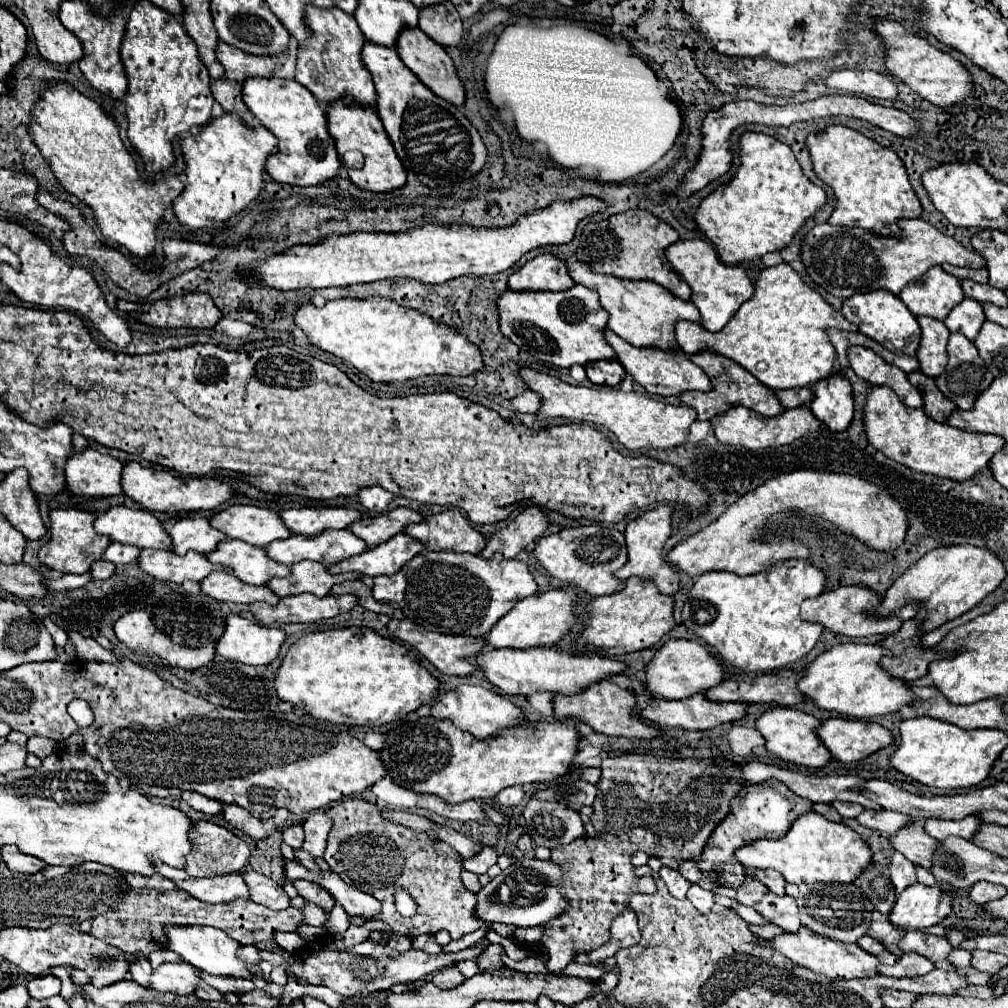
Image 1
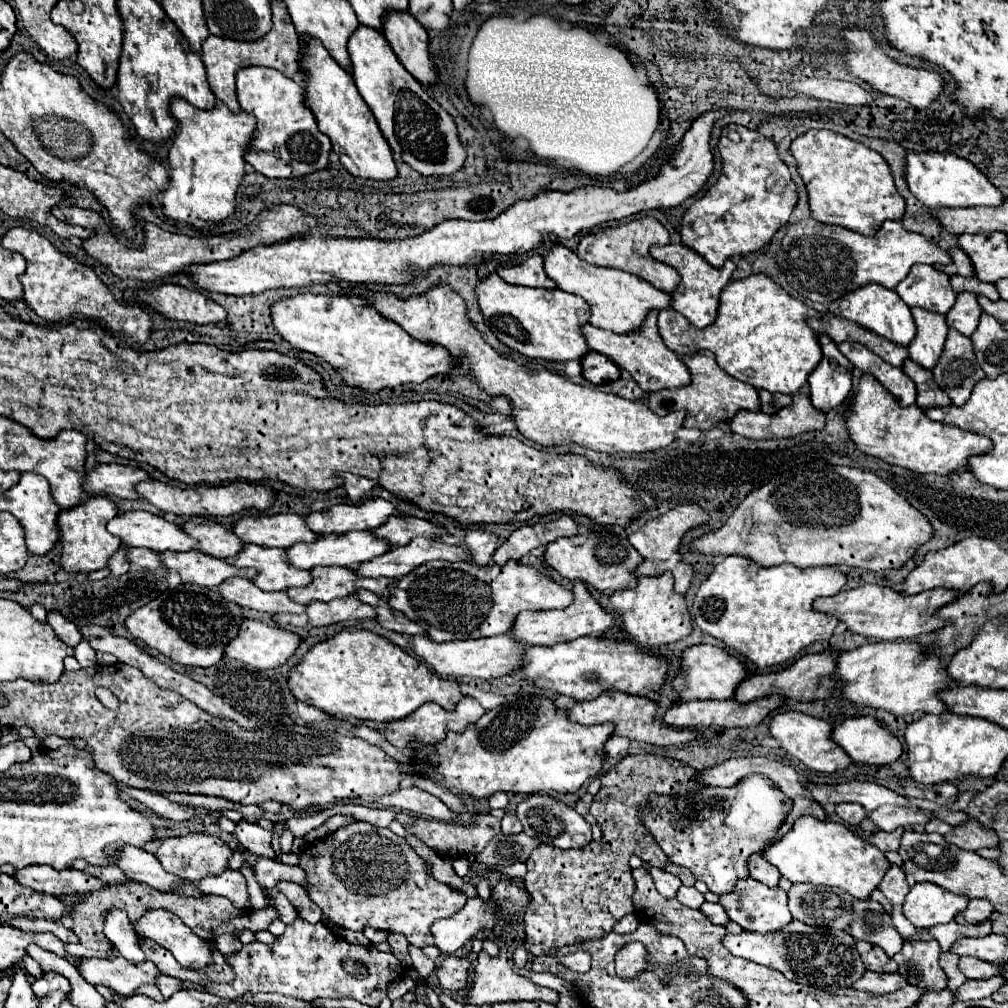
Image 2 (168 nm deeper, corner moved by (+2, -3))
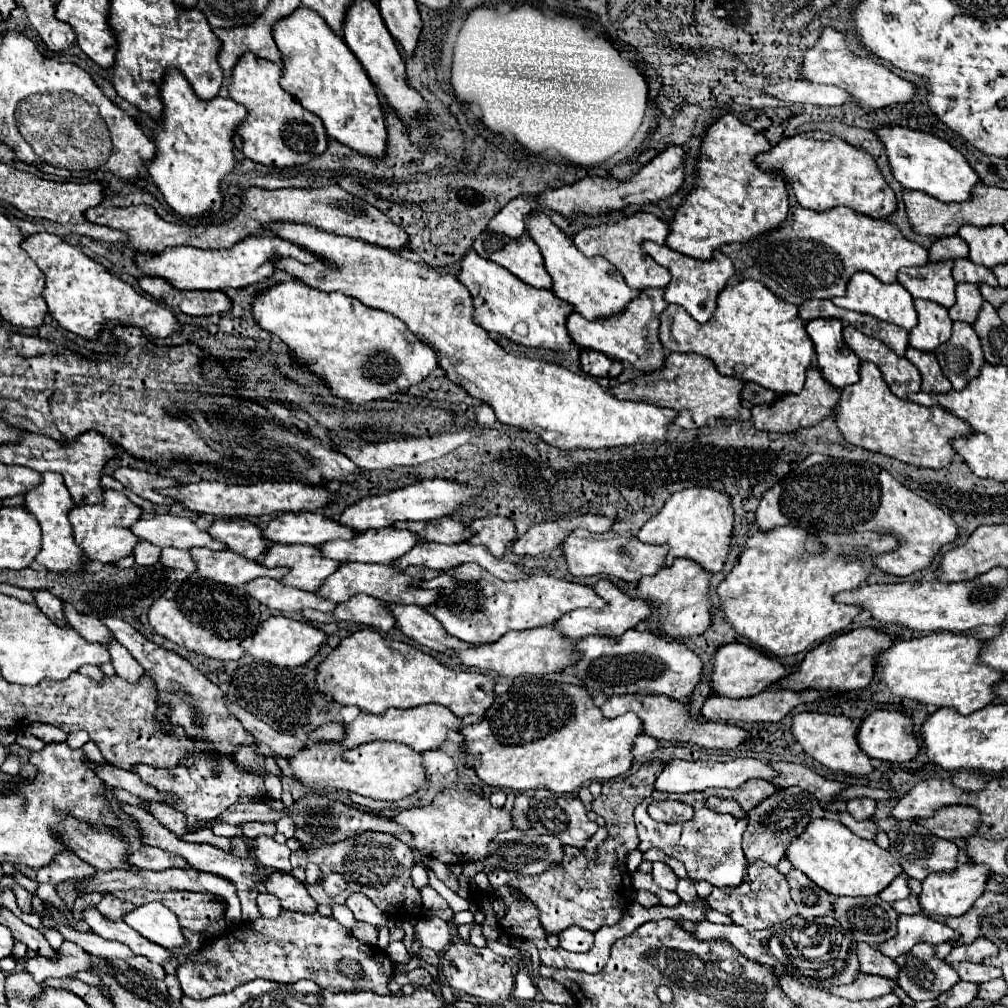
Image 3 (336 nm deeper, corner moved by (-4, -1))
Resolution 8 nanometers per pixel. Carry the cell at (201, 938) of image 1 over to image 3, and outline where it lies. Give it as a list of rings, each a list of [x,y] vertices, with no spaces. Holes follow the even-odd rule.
[[[150,902],[134,908],[130,914],[126,914],[124,922],[144,934],[144,938],[148,938],[150,942],[160,944],[168,950],[188,946],[186,936],[182,936],[182,926],[178,918],[160,902]]]

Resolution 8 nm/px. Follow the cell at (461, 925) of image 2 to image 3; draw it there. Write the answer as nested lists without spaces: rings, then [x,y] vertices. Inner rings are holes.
[[[438,916],[420,918],[416,922],[416,936],[422,946],[426,946],[434,952],[444,952],[454,938],[454,924],[450,920],[442,920]]]

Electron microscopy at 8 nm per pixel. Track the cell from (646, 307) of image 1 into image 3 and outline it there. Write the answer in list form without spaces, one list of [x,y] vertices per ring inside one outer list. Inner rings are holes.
[[[530,214],[526,218],[526,230],[532,236],[532,240],[538,244],[542,256],[546,258],[546,270],[552,276],[552,292],[570,302],[578,314],[582,314],[586,320],[598,320],[598,318],[614,318],[626,310],[626,306],[642,294],[642,290],[634,290],[624,282],[624,276],[604,258],[586,258],[582,252],[576,250],[572,238],[564,236],[558,226],[552,224],[552,220],[546,214]]]

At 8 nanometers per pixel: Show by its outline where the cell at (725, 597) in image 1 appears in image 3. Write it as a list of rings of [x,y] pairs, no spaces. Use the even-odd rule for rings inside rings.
[[[792,526],[774,528],[770,532],[754,532],[748,538],[734,568],[726,574],[726,578],[716,588],[720,610],[724,612],[724,618],[730,622],[734,632],[748,638],[752,642],[752,646],[756,646],[776,658],[786,658],[786,656],[804,652],[814,642],[820,642],[828,636],[834,636],[842,630],[846,630],[852,624],[852,618],[860,610],[856,606],[836,604],[832,600],[832,596],[842,590],[858,588],[860,582],[864,582],[870,576],[874,566],[868,560],[868,556],[890,552],[898,546],[896,538],[890,534],[874,534],[874,532],[822,534],[822,544],[826,544],[826,550],[820,554],[806,554],[806,550],[804,550],[806,536],[804,534],[806,534],[804,530],[796,530]]]

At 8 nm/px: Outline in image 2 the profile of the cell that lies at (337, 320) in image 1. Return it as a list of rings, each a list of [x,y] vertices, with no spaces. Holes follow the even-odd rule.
[[[298,294],[276,300],[270,308],[276,332],[294,348],[324,358],[338,370],[342,382],[364,392],[378,392],[410,382],[424,382],[454,368],[452,356],[434,344],[422,344],[396,322],[380,316],[370,306],[356,306],[348,296]]]

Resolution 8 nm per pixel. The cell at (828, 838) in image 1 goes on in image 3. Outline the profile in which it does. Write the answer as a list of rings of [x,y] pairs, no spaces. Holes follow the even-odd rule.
[[[826,818],[812,820],[806,830],[792,840],[786,858],[792,862],[792,868],[798,868],[816,886],[822,886],[834,896],[874,896],[902,874],[902,866],[888,850],[876,842],[858,838],[842,822]]]

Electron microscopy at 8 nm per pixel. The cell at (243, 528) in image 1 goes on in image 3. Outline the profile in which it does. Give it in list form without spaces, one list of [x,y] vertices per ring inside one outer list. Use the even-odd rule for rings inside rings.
[[[300,512],[300,514],[282,514],[268,522],[268,526],[262,530],[262,536],[270,542],[280,544],[310,544],[320,546],[330,540],[350,540],[354,536],[354,530],[346,530],[344,526],[338,526],[338,522],[328,520],[314,512]]]

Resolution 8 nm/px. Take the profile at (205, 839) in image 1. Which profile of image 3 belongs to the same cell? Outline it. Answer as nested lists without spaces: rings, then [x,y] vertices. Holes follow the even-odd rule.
[[[144,846],[142,850],[138,850],[130,856],[130,862],[134,862],[134,866],[142,866],[146,870],[168,870],[168,868],[186,870],[186,868],[190,868],[186,858],[170,854],[158,846]]]

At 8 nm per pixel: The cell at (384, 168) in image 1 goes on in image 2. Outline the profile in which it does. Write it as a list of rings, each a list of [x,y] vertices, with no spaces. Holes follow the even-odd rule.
[[[308,40],[308,52],[298,58],[298,64],[308,72],[308,80],[304,80],[304,104],[316,116],[320,132],[330,136],[332,150],[340,156],[344,168],[360,178],[392,180],[392,176],[396,176],[392,150],[384,140],[372,110],[362,100],[352,74],[346,68],[340,68],[318,40]]]

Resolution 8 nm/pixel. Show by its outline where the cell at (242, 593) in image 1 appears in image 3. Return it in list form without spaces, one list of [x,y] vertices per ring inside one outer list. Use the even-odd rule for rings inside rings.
[[[256,578],[254,582],[248,582],[246,592],[254,600],[258,600],[260,604],[268,606],[270,610],[278,610],[282,614],[300,612],[304,608],[330,612],[336,606],[330,600],[318,598],[318,594],[314,594],[314,592],[302,592],[298,588],[284,586],[278,580],[272,580],[272,578]]]

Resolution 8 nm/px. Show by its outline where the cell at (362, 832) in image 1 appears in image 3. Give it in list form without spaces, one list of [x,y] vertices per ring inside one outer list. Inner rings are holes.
[[[362,832],[356,836],[350,836],[346,840],[334,842],[334,844],[322,844],[318,850],[308,850],[308,848],[298,848],[292,852],[292,876],[298,878],[302,884],[306,884],[306,864],[314,862],[320,866],[322,874],[342,874],[348,882],[348,888],[340,892],[338,896],[328,896],[322,886],[310,886],[306,884],[310,896],[316,900],[316,904],[328,904],[328,906],[338,906],[346,904],[348,896],[354,892],[362,892],[366,898],[370,898],[384,914],[388,914],[392,920],[412,920],[422,914],[422,894],[418,888],[414,888],[410,872],[412,866],[416,864],[412,848],[408,848],[404,842],[394,838],[392,834],[384,832]]]

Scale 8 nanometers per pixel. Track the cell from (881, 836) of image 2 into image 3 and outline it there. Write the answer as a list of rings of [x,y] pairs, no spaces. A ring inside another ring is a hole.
[[[842,812],[840,814],[840,822],[844,824],[844,826],[848,826],[856,836],[860,836],[860,838],[864,838],[864,840],[876,840],[876,834],[880,832],[880,828],[878,828],[878,824],[876,822],[872,822],[872,820],[854,820],[848,812]]]

